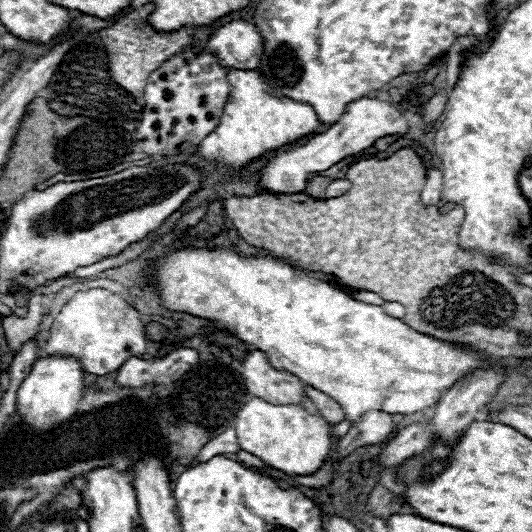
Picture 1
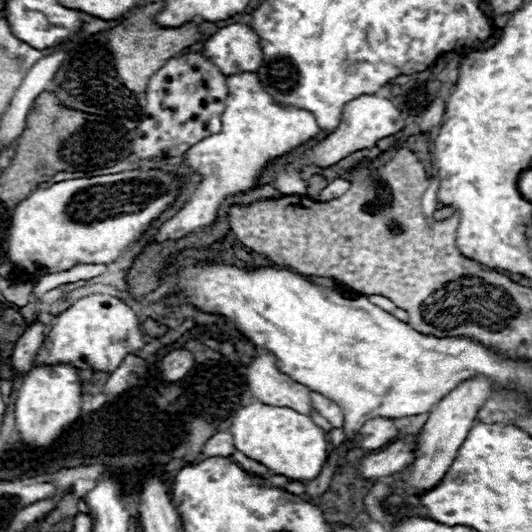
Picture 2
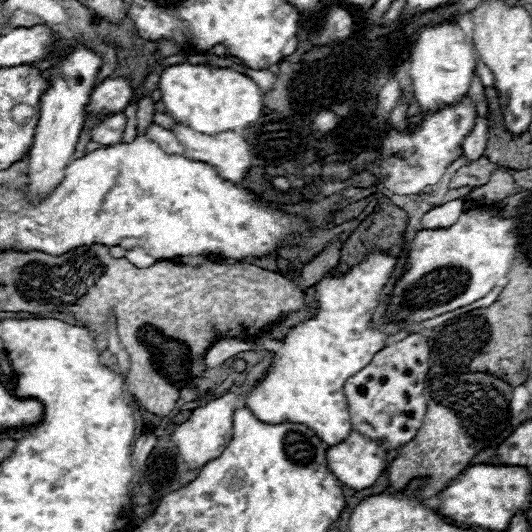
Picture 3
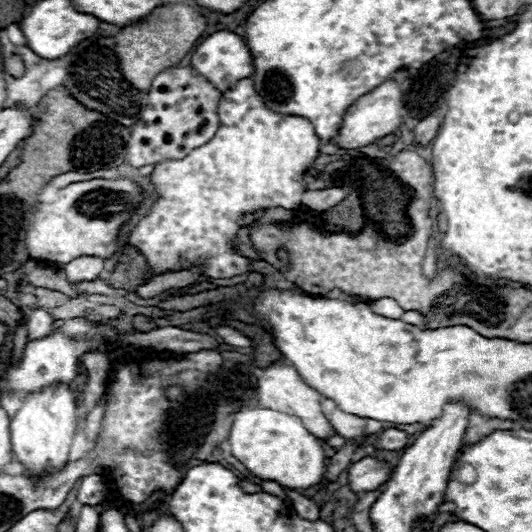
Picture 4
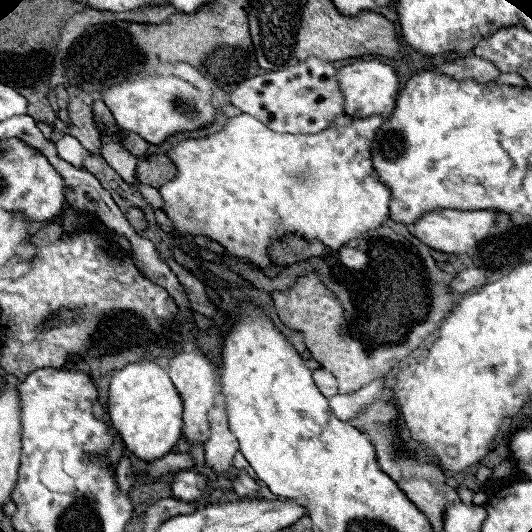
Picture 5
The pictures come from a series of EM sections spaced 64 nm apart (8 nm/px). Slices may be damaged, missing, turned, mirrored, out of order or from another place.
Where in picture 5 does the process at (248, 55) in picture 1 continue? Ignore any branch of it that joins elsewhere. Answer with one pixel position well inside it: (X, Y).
(370, 88)

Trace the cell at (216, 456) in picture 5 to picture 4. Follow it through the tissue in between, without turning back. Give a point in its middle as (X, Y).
(348, 426)

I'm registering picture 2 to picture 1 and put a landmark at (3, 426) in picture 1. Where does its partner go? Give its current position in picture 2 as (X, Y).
(2, 425)

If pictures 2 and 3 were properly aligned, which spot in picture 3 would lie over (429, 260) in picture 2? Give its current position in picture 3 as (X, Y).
(110, 313)

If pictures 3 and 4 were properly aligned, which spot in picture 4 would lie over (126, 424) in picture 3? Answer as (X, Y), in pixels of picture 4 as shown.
(441, 148)

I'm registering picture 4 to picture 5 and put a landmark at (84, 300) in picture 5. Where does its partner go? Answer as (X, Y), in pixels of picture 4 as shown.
(156, 415)

